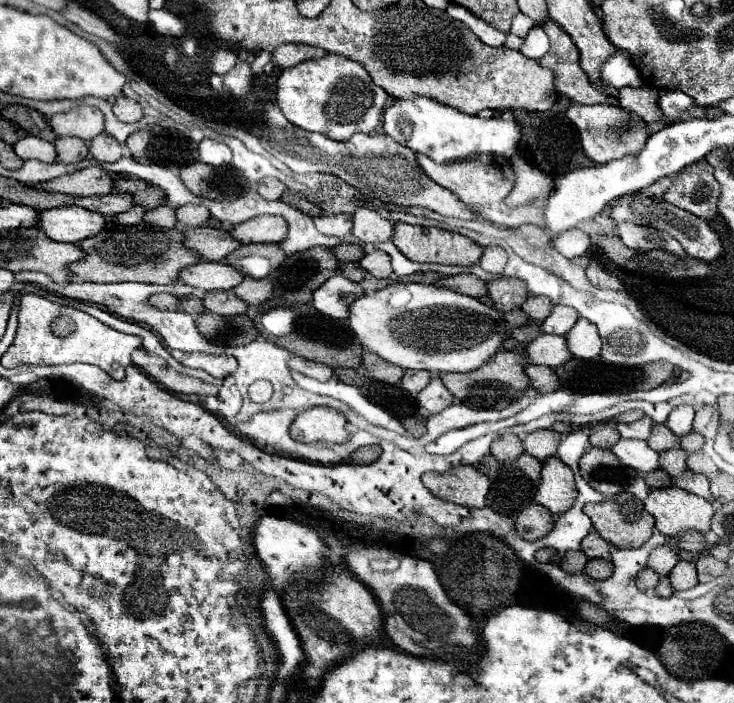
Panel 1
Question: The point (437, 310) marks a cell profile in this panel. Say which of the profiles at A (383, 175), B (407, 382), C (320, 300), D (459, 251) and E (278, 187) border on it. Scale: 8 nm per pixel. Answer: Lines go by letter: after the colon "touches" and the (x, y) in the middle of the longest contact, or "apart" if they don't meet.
A: apart
B: touches (420, 369)
C: touches (351, 305)
D: apart
E: apart

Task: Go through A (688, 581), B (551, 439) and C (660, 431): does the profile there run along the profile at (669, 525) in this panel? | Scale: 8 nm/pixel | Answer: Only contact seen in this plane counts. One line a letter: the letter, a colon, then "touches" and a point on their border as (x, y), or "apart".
A: apart
B: apart
C: apart

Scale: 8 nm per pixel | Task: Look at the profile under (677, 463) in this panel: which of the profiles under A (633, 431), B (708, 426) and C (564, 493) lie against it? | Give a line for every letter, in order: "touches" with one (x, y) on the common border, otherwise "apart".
A: apart
B: apart
C: apart

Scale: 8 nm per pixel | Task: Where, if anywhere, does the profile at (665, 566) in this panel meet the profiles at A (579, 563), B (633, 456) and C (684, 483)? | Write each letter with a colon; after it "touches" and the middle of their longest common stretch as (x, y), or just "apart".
A: apart
B: apart
C: apart

